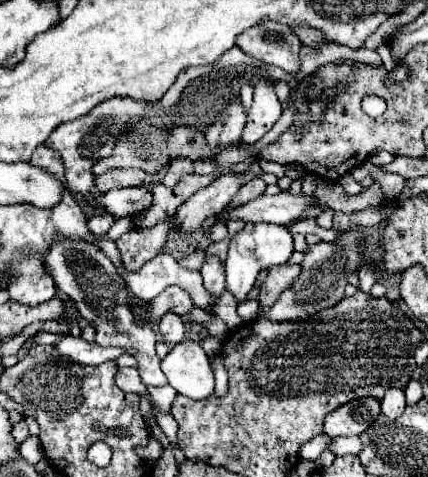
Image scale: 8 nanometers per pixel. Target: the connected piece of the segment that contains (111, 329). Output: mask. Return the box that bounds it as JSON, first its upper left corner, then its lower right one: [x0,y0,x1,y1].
[46,240,168,388]

